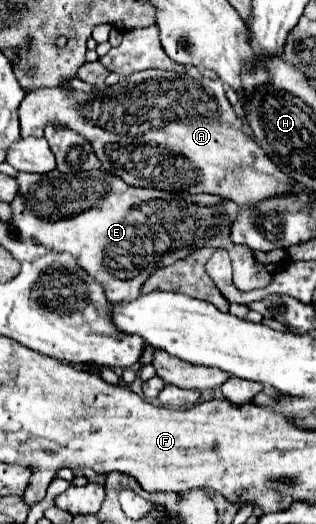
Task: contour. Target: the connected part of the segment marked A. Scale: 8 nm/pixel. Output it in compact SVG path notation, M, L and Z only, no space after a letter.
M147 69L123 77L115 87L101 89L97 93L69 91L61 87L33 89L19 105L21 137L43 137L47 123L63 123L91 141L101 167L107 173L121 177L129 185L167 189L175 193L213 193L223 199L231 199L237 205L257 205L269 197L285 197L293 193L293 183L277 169L269 155L245 133L245 123L235 115L231 103L225 97L223 83L201 77L197 69L187 69L185 75L171 71Z

